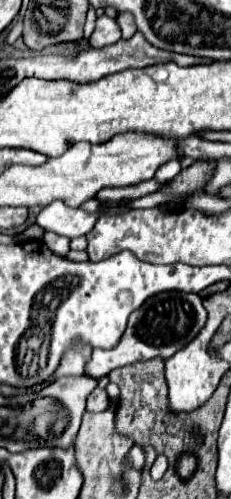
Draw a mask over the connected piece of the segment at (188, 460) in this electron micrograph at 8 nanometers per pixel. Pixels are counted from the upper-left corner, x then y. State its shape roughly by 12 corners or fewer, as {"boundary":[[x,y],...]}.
{"boundary":[[183,455],[177,473],[189,477],[195,469],[195,457]]}

